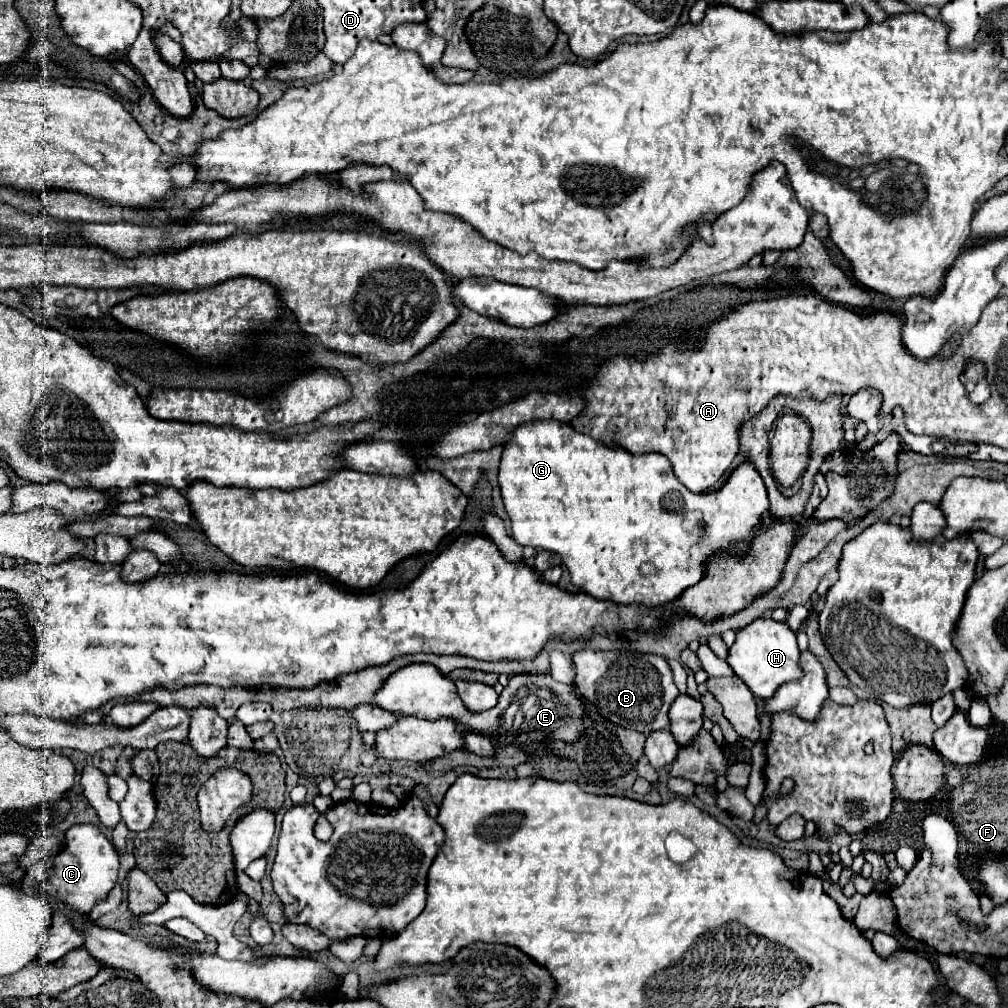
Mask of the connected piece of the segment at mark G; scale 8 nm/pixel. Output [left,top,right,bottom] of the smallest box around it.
[499,420,769,608]

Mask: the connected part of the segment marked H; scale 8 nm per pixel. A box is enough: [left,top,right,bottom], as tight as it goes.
[727,616,803,700]

